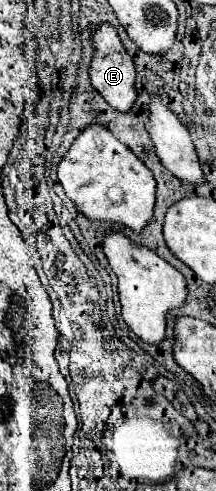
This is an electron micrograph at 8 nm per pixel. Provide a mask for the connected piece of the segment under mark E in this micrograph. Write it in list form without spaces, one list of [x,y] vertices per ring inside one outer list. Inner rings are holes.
[[[99,24],[91,30],[89,34],[91,46],[93,46],[93,58],[89,64],[89,78],[93,88],[107,100],[107,104],[119,112],[127,112],[127,108],[131,108],[131,104],[137,98],[135,92],[135,66],[131,56],[125,52],[117,30],[111,24]]]

